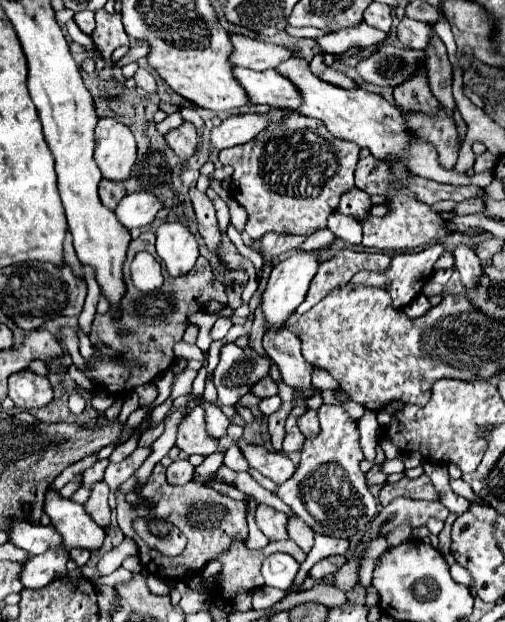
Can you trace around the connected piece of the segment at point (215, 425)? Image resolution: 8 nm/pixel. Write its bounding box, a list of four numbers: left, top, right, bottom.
[193,395,229,439]

